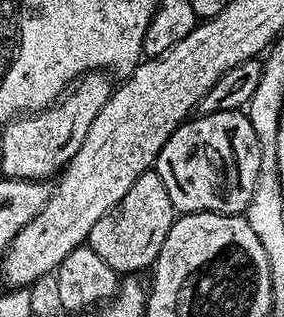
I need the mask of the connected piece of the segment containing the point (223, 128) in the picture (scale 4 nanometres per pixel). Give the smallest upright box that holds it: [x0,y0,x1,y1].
[156,110,261,215]

